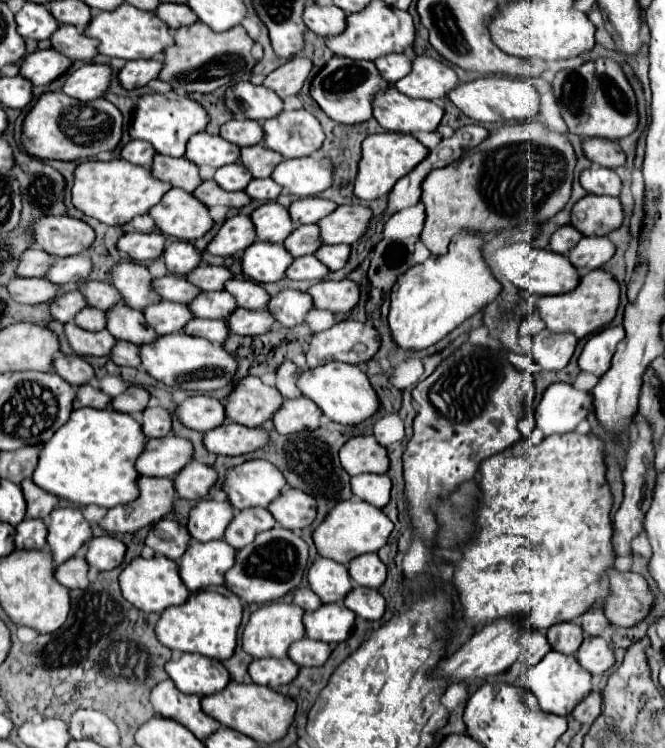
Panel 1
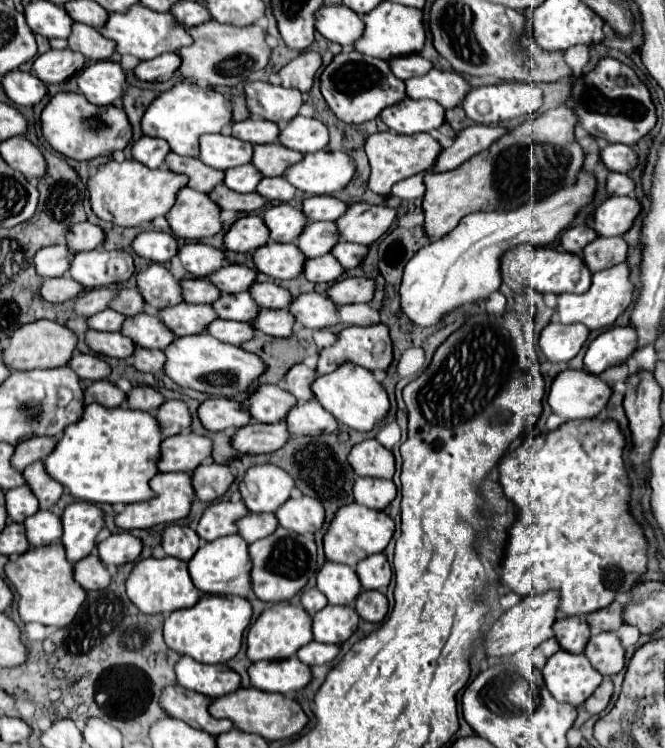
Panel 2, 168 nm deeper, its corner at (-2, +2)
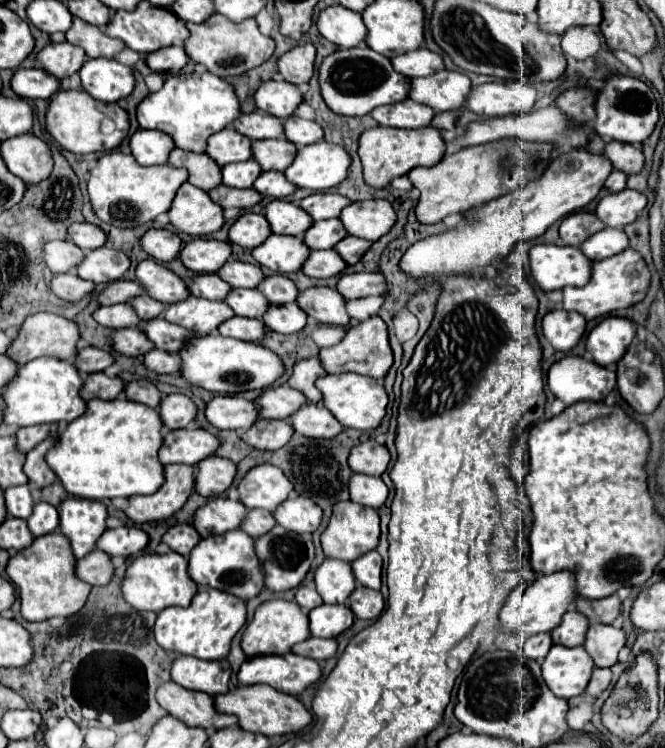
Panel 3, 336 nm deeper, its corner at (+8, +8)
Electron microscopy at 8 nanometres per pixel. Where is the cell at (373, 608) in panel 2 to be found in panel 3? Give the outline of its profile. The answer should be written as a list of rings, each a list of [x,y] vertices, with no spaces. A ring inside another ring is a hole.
[[[358,585],[354,593],[348,597],[350,609],[358,619],[378,619],[384,609],[384,599],[380,591],[372,591],[368,587]]]

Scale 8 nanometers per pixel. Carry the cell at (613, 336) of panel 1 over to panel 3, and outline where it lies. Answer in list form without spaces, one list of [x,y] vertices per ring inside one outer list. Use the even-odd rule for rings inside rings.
[[[606,317],[600,321],[586,341],[588,355],[600,363],[610,365],[616,363],[628,349],[636,335],[636,323],[628,317]]]

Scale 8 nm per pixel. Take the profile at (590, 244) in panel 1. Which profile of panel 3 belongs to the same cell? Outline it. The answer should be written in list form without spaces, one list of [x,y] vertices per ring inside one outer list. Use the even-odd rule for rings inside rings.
[[[606,227],[606,229],[598,231],[596,235],[588,237],[588,241],[584,241],[580,249],[584,251],[584,255],[590,261],[600,261],[600,259],[608,259],[608,257],[628,249],[628,237],[626,237],[624,229]]]

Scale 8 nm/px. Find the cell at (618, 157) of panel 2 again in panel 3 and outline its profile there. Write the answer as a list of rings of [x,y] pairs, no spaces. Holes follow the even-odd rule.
[[[608,141],[604,155],[612,161],[614,169],[626,173],[626,175],[636,175],[644,169],[644,153],[640,147],[634,147],[630,143],[620,143],[620,141]]]

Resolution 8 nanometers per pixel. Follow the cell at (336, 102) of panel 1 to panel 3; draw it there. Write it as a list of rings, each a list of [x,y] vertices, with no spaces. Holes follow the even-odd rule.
[[[368,45],[340,49],[324,59],[320,67],[320,87],[326,105],[340,115],[366,115],[380,105],[390,105],[408,97],[410,79],[396,73],[388,57],[372,51]]]

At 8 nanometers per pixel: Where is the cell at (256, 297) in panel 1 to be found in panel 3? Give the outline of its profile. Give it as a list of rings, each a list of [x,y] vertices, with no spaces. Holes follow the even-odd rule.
[[[272,275],[272,277],[266,277],[260,287],[258,287],[272,305],[286,305],[286,303],[292,303],[296,301],[298,297],[298,287],[286,277],[286,275]]]

